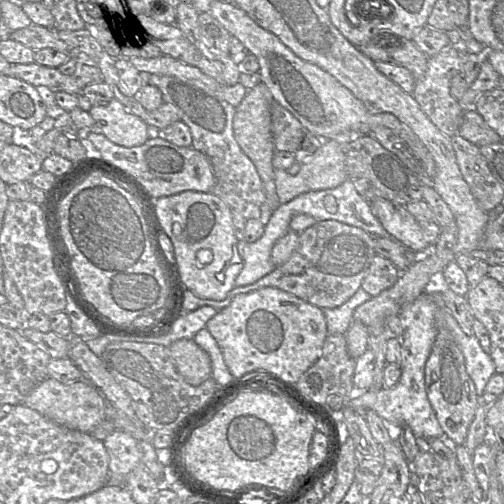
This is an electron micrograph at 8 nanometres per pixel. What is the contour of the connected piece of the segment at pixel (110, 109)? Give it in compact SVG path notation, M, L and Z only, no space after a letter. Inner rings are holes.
M115 98L106 104L91 106L88 113L95 121L95 129L117 145L140 146L152 135L152 129Z

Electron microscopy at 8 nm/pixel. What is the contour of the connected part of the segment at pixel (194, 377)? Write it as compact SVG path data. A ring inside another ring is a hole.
M180 339L168 347L177 371L187 383L198 386L212 377L210 356L194 339Z

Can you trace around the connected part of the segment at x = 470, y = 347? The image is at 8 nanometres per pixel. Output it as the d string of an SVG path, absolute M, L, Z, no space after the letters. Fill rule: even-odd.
M446 305L443 319L464 355L466 372L481 398L489 379L496 373L494 362L490 355L483 351L475 335L468 336L462 331Z

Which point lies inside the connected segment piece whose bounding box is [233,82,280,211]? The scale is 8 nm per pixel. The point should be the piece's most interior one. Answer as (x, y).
(252, 121)

